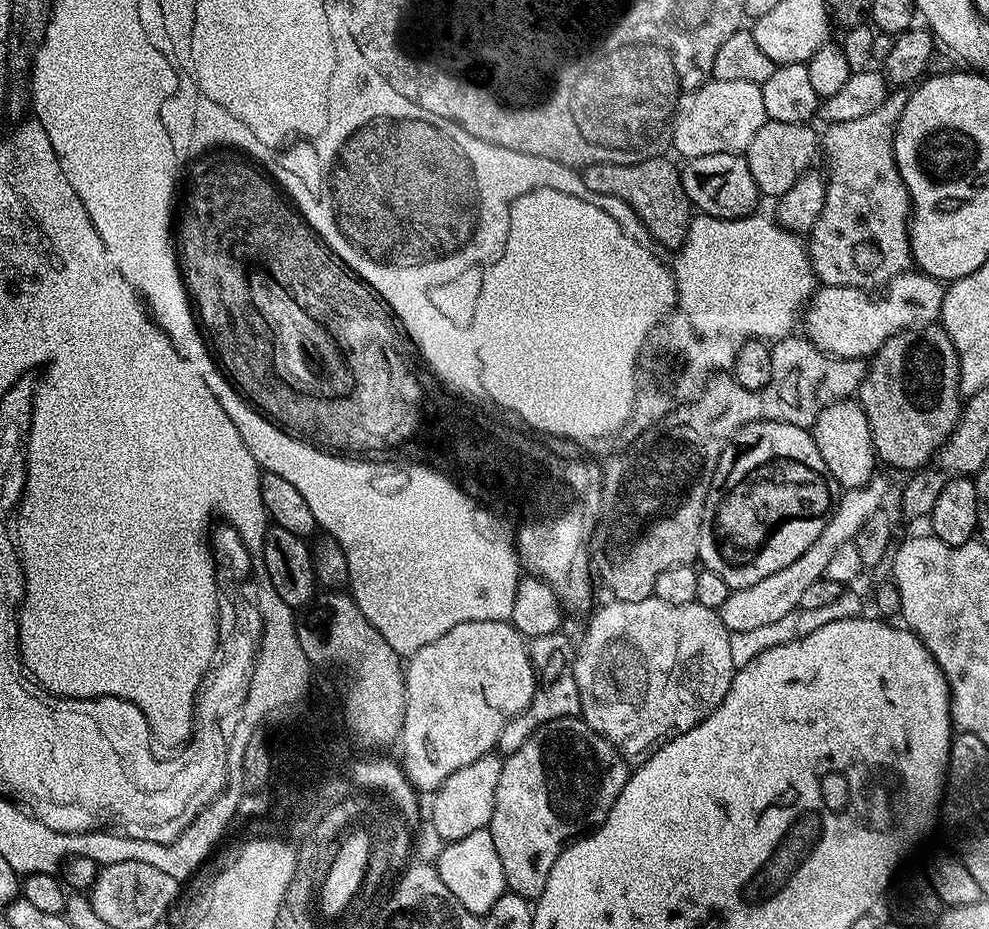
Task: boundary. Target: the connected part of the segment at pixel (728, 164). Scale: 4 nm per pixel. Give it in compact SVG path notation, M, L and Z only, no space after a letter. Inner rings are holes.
M734 152L702 154L685 165L680 168L680 181L697 213L740 222L757 211L756 199L761 199L762 194L756 188L754 174L750 174L750 166L743 155Z

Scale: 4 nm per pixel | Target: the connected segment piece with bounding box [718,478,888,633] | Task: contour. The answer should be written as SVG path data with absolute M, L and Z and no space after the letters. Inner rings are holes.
M873 478L861 488L850 488L843 493L844 497L835 501L832 514L829 516L822 534L818 534L818 542L802 554L790 566L782 566L782 570L762 578L762 582L754 582L754 586L733 588L729 591L726 602L718 609L722 622L729 633L742 630L755 630L758 626L767 626L770 622L778 622L778 618L786 618L786 614L796 612L802 602L802 594L814 582L824 579L824 571L830 558L834 556L838 546L851 544L856 539L858 530L870 518L870 514L881 511L884 495L888 492L888 484L879 478Z

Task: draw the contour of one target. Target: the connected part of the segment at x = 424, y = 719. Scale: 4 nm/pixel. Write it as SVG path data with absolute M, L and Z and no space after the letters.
M509 621L462 622L458 626L446 630L446 634L442 634L442 638L434 638L434 642L430 642L430 646L422 646L422 650L418 650L413 656L407 657L404 669L404 685L406 686L406 714L398 741L398 749L400 748L401 754L404 755L402 769L408 782L418 793L425 794L428 792L427 794L432 794L442 782L446 782L446 778L450 778L450 774L454 774L454 770L462 770L462 766L470 766L470 762L478 762L478 758L489 755L496 748L498 734L502 734L502 726L506 726L506 722L510 722L518 713L526 711L528 705L531 704L532 695L535 694L538 687L538 673L532 666L532 659L528 657L528 644L525 637L521 636L518 629Z

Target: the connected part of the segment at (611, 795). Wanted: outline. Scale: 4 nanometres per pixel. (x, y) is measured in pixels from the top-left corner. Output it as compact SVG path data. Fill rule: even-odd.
M574 716L551 720L540 728L536 728L534 734L530 734L526 738L526 742L522 742L522 746L518 746L518 750L514 750L514 754L506 757L502 766L502 774L498 774L498 786L494 790L494 814L492 815L490 831L494 838L494 850L498 850L498 858L502 861L502 874L507 891L524 896L529 902L535 901L536 897L542 894L542 890L546 886L546 878L550 878L550 870L554 866L554 862L558 862L564 849L573 840L585 835L589 830L599 828L600 823L610 814L618 794L622 794L622 786L626 786L628 781L630 775L628 764L629 761L621 756L613 744L606 742L606 738L602 738L594 730L590 730L590 726L584 719Z

